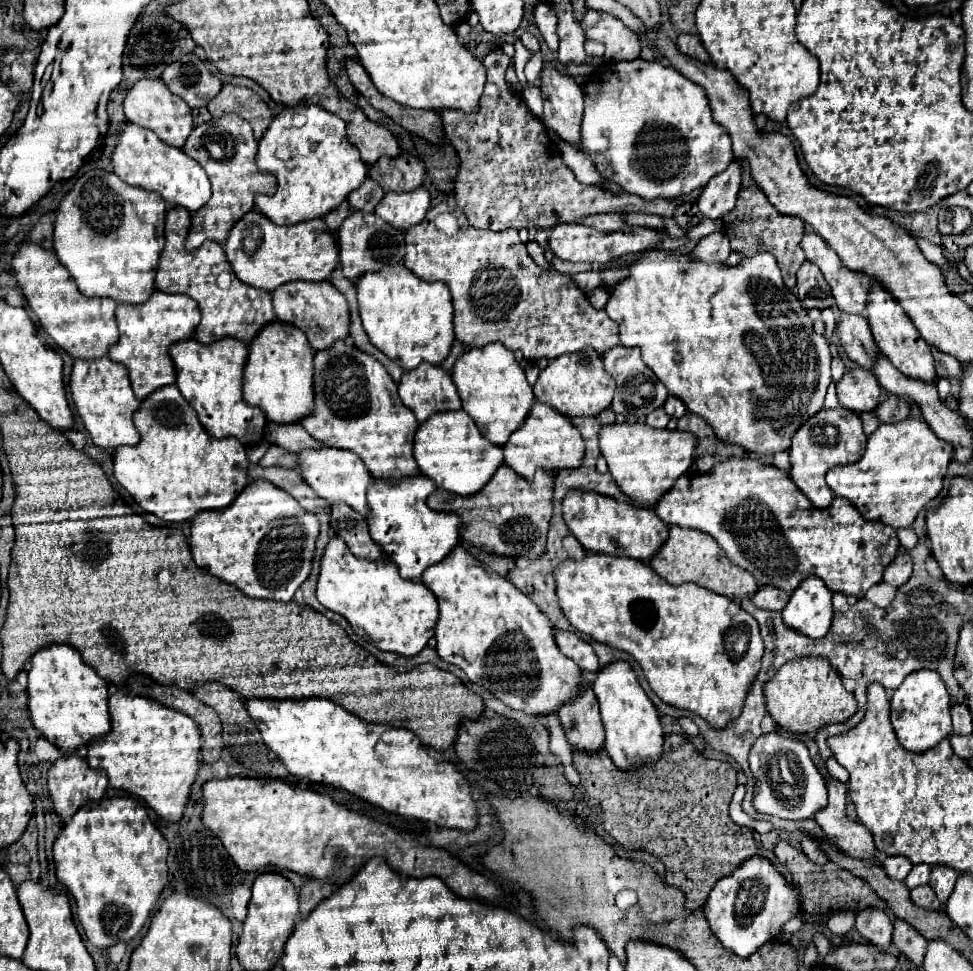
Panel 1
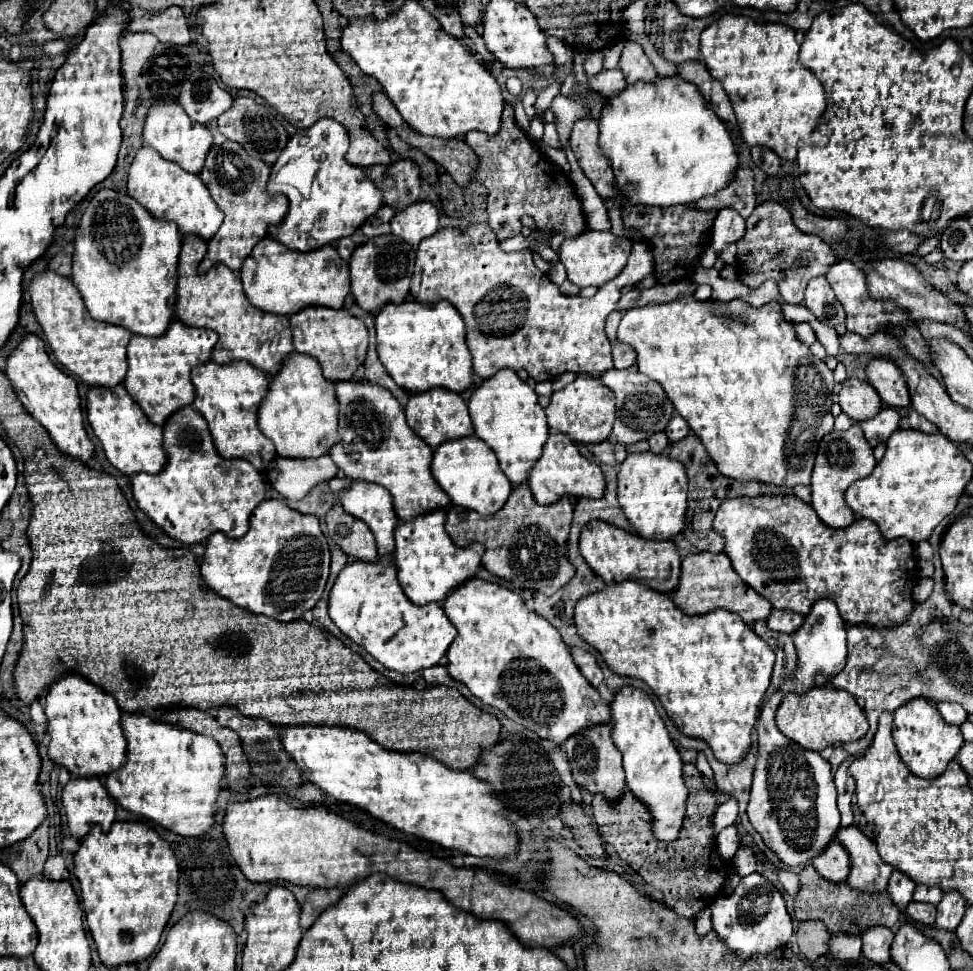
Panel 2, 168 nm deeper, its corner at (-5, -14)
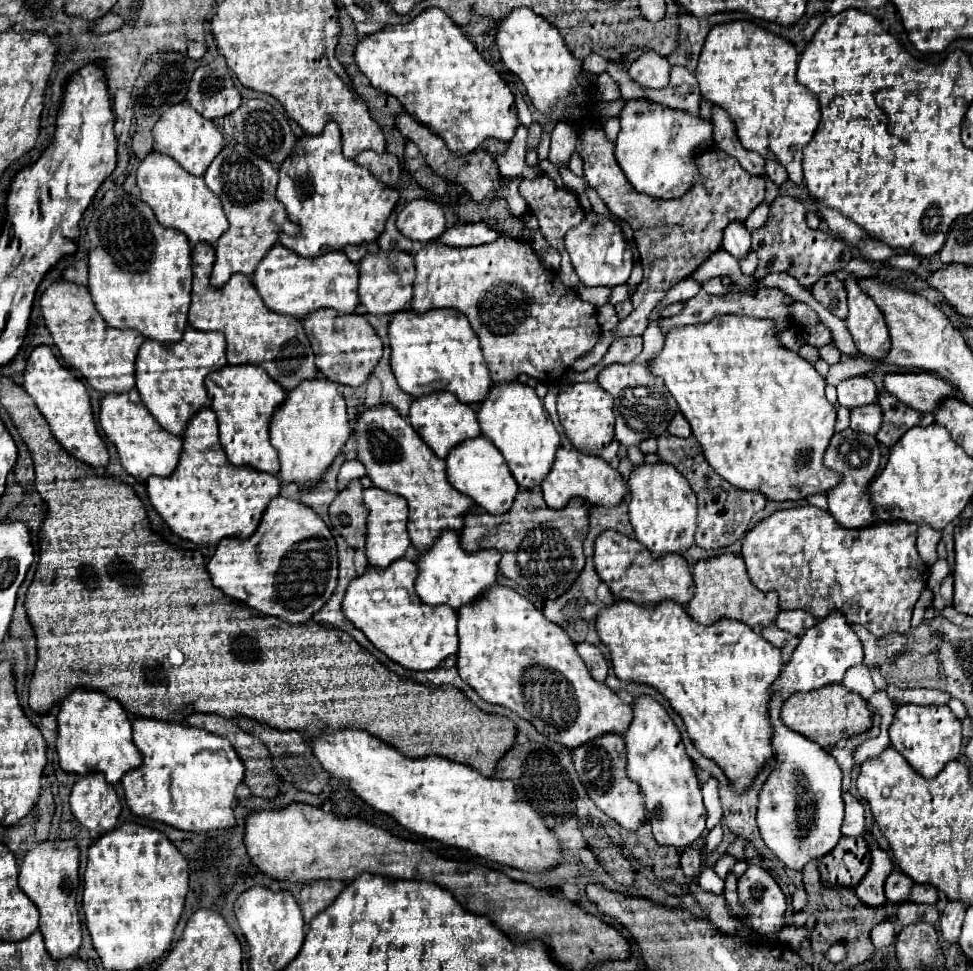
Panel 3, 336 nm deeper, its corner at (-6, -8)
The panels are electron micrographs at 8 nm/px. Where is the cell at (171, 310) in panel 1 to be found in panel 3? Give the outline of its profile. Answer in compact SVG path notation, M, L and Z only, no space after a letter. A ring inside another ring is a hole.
M188 327L182 341L170 345L146 339L136 359L136 389L140 391L142 401L158 419L158 423L166 431L182 437L182 433L186 431L186 421L190 421L190 417L198 413L198 409L210 407L204 379L210 373L226 367L226 363L226 341L218 331L206 333Z

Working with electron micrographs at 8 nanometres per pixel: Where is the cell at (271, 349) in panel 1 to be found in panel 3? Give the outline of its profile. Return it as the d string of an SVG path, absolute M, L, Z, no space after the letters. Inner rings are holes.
M322 377L302 381L296 389L288 391L286 401L278 407L270 423L270 441L280 457L282 483L294 483L300 491L316 487L324 479L332 461L342 453L348 437L350 423L346 417L344 397L338 393L338 385Z

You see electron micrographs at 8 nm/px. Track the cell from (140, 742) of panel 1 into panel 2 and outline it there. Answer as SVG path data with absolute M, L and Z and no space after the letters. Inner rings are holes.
M123 713L121 729L127 739L127 761L123 767L119 767L117 771L113 771L105 777L105 787L107 787L109 795L113 795L113 799L117 799L117 803L123 809L133 811L141 817L147 817L153 823L157 823L177 835L197 837L197 835L207 833L209 827L215 823L213 803L217 799L219 789L225 787L225 781L223 781L225 757L223 757L217 741L213 741L211 737L199 735L195 731L181 729L177 725L151 721L149 717L139 715L139 713Z

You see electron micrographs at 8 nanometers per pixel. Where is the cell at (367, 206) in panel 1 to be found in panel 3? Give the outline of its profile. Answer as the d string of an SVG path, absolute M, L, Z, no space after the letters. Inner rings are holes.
M396 211L390 215L390 219L388 219L388 223L386 223L386 233L382 233L380 235L380 239L378 239L378 245L380 245L380 249L382 251L406 251L406 253L410 253L410 255L414 255L414 251L416 251L416 245L410 241L410 239L404 239L402 237L402 233L396 229L396 225L394 225L394 219L396 219Z

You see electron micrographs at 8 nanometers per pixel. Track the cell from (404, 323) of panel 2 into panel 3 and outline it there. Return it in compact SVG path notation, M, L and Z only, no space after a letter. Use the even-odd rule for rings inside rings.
M434 309L424 315L416 315L414 311L400 311L392 317L388 337L394 377L398 385L412 397L422 397L434 391L450 391L458 397L458 401L472 405L482 403L490 391L492 379L478 337L460 311Z

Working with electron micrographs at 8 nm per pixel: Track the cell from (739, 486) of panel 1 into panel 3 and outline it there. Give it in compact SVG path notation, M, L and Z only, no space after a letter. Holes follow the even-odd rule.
M812 505L776 511L746 533L742 545L742 559L750 581L760 591L776 591L780 595L780 609L804 609L822 619L838 611L850 625L860 623L876 637L890 633L906 633L920 593L928 587L930 567L922 563L916 551L916 525L906 521L878 521L864 529L842 527L828 511Z

